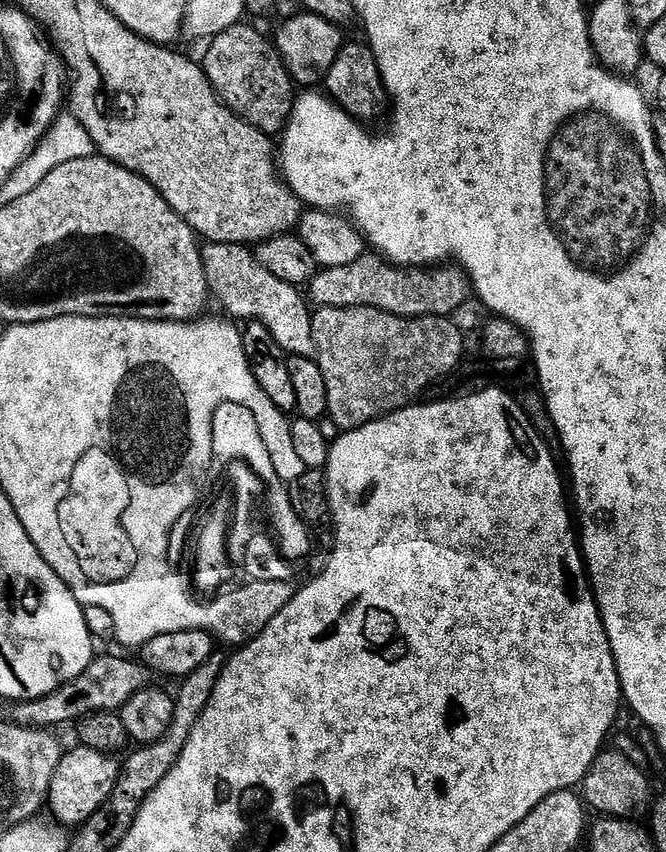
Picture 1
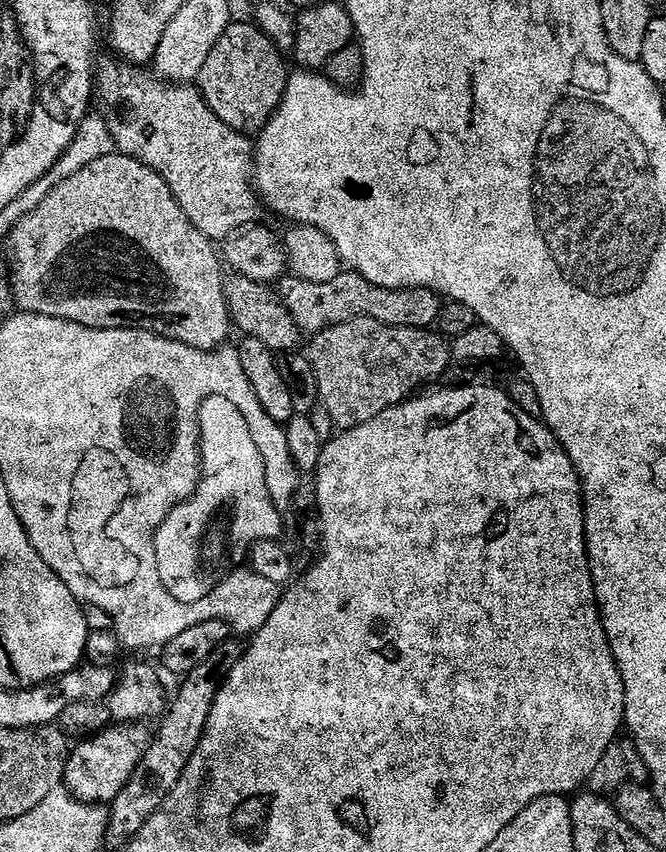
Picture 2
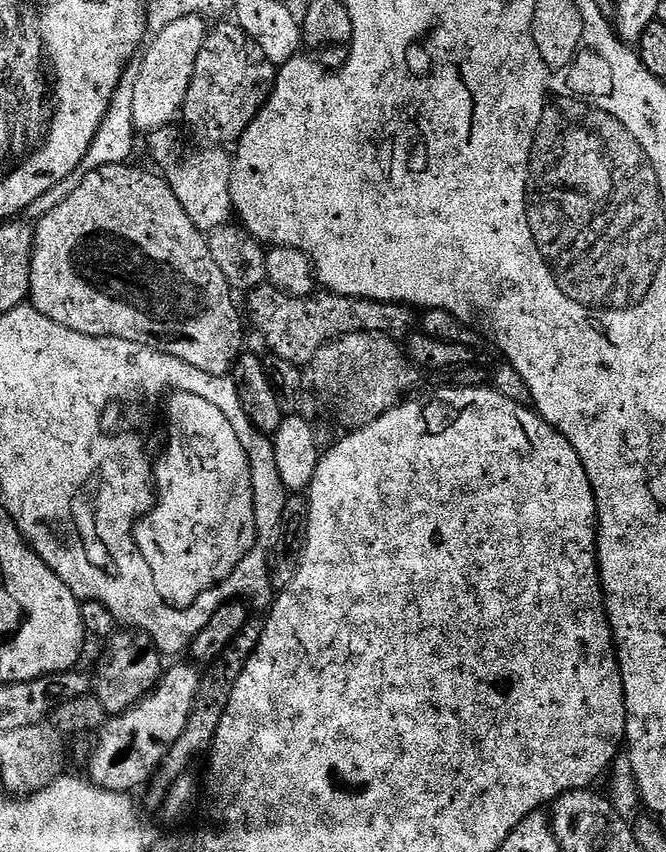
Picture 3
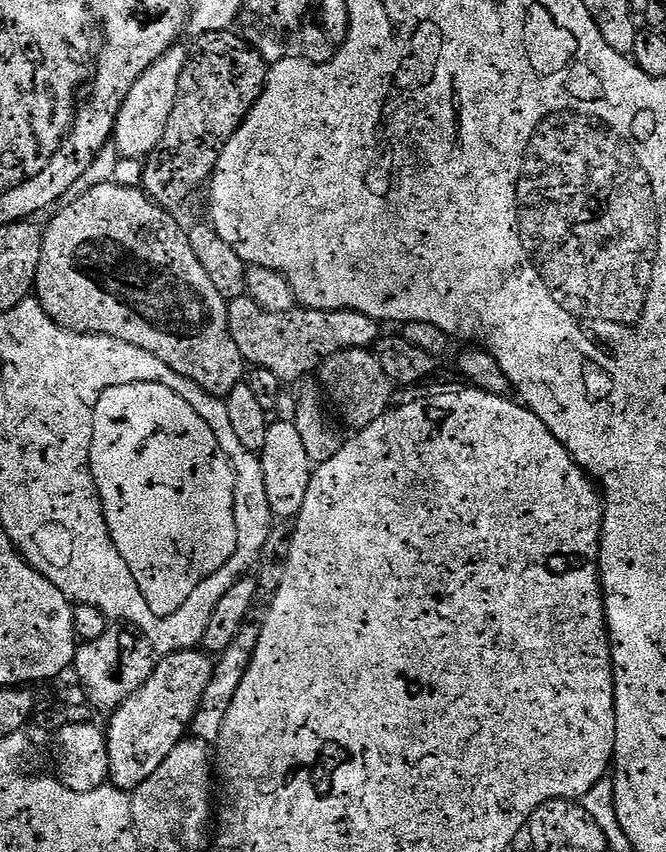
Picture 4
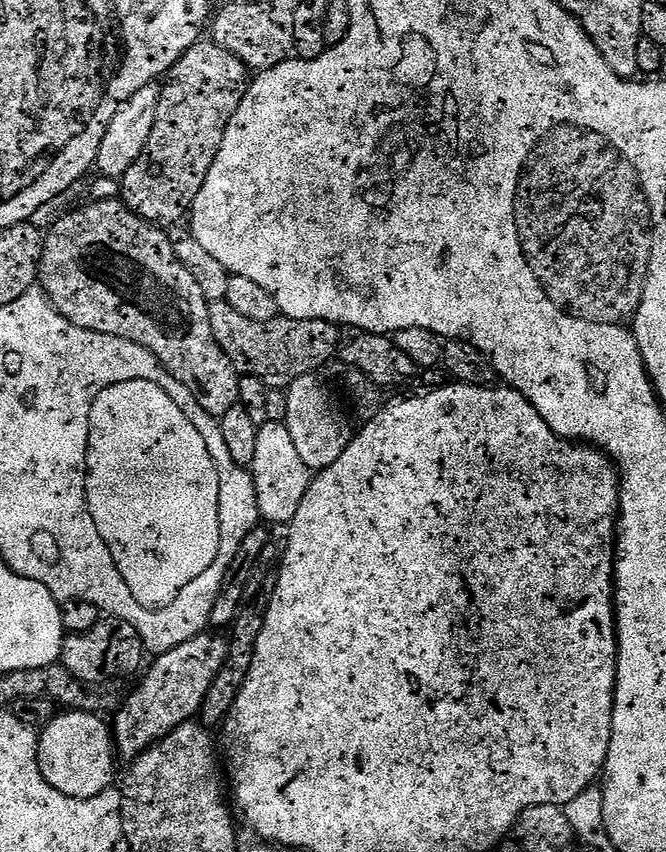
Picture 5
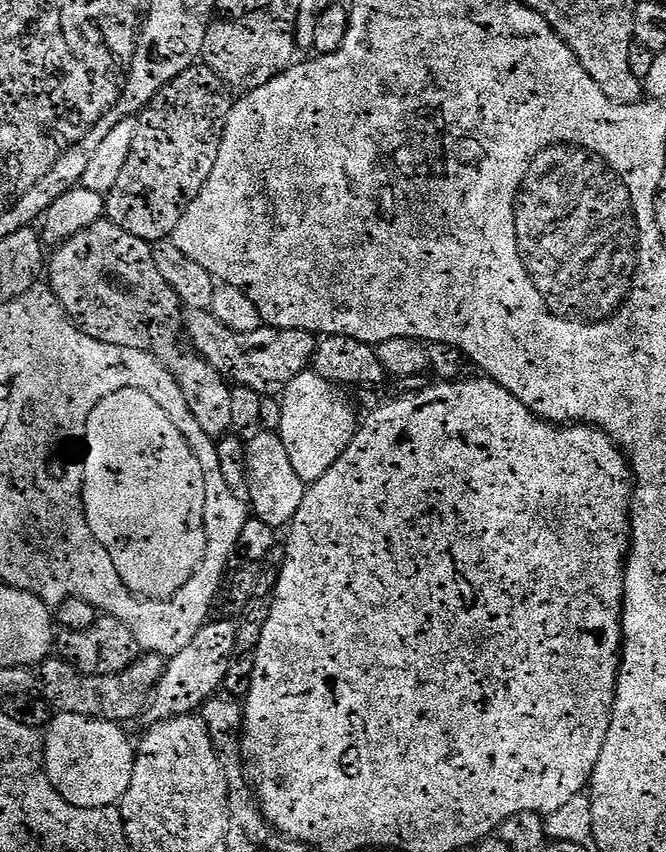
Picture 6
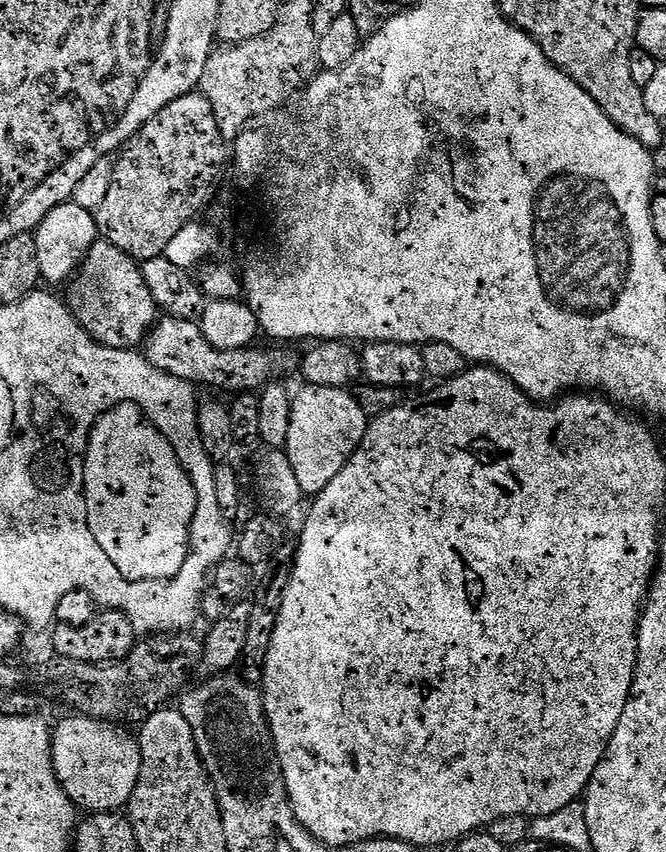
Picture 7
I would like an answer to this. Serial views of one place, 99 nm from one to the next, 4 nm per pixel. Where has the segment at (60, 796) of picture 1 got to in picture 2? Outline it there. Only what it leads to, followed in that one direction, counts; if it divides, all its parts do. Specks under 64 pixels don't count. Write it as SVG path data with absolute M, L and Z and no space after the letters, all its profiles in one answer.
M116 724L105 728L71 749L64 771L64 784L76 799L84 804L111 805L138 770L146 750L154 739L144 724Z

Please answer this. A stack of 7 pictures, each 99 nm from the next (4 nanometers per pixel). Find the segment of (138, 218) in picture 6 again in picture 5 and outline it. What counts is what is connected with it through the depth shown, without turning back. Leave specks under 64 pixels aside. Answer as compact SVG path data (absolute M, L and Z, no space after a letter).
M201 42L188 50L172 67L166 83L168 85L165 88L163 86L159 89L160 101L149 141L141 156L122 177L122 202L132 213L150 224L176 226L183 221L180 220L183 216L185 219L191 213L194 198L198 198L198 190L202 190L202 182L206 182L206 174L210 174L214 158L218 158L226 126L230 126L234 110L238 110L242 98L248 92L250 69L222 46Z

